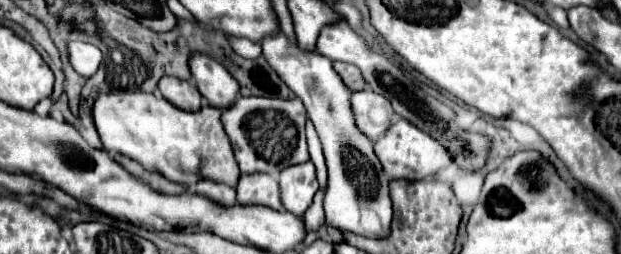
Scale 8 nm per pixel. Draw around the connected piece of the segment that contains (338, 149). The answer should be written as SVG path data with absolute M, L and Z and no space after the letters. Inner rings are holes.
M281 29L275 35L269 35L269 39L263 39L263 57L281 77L281 81L303 99L309 119L313 121L323 143L323 153L329 167L327 193L323 201L325 223L365 237L387 237L393 215L389 199L389 177L375 157L369 139L357 131L349 107L351 91L341 83L341 77L335 73L331 61L317 51L301 49L297 41L291 43L291 39Z

